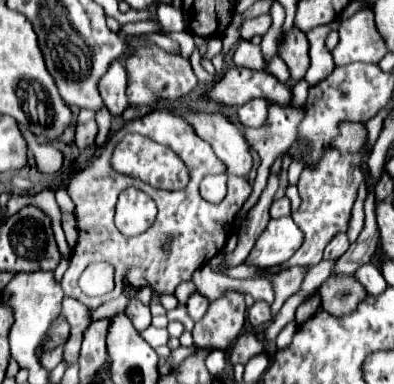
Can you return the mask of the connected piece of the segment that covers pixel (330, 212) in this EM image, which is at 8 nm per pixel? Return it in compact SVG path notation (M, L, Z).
M365 140L365 144L357 152L341 154L337 148L333 148L333 152L329 152L329 156L325 156L325 160L321 160L321 164L317 164L317 168L305 168L301 172L301 178L297 182L299 196L301 196L301 208L297 212L293 212L291 218L301 228L305 240L286 263L266 268L265 273L277 273L282 267L293 265L313 266L323 259L323 251L329 244L329 240L337 232L341 232L351 218L351 208L357 198L357 190L359 190L361 182L365 180L363 164L369 160L369 156L371 156L371 148Z

